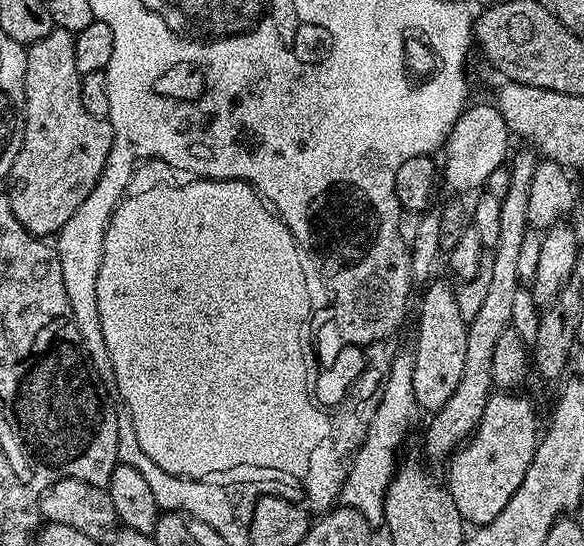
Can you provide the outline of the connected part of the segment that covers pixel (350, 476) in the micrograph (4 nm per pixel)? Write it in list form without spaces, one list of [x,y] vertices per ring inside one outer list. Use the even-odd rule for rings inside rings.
[[[391,364],[390,373],[382,382],[382,397],[376,407],[376,415],[368,427],[364,443],[354,454],[342,487],[341,504],[347,509],[358,511],[372,527],[381,526],[385,519],[384,499],[386,498],[386,488],[389,487],[390,481],[394,477],[396,468],[394,456],[397,455],[398,448],[401,447],[402,440],[406,437],[410,416],[416,413],[410,370],[409,364]]]

